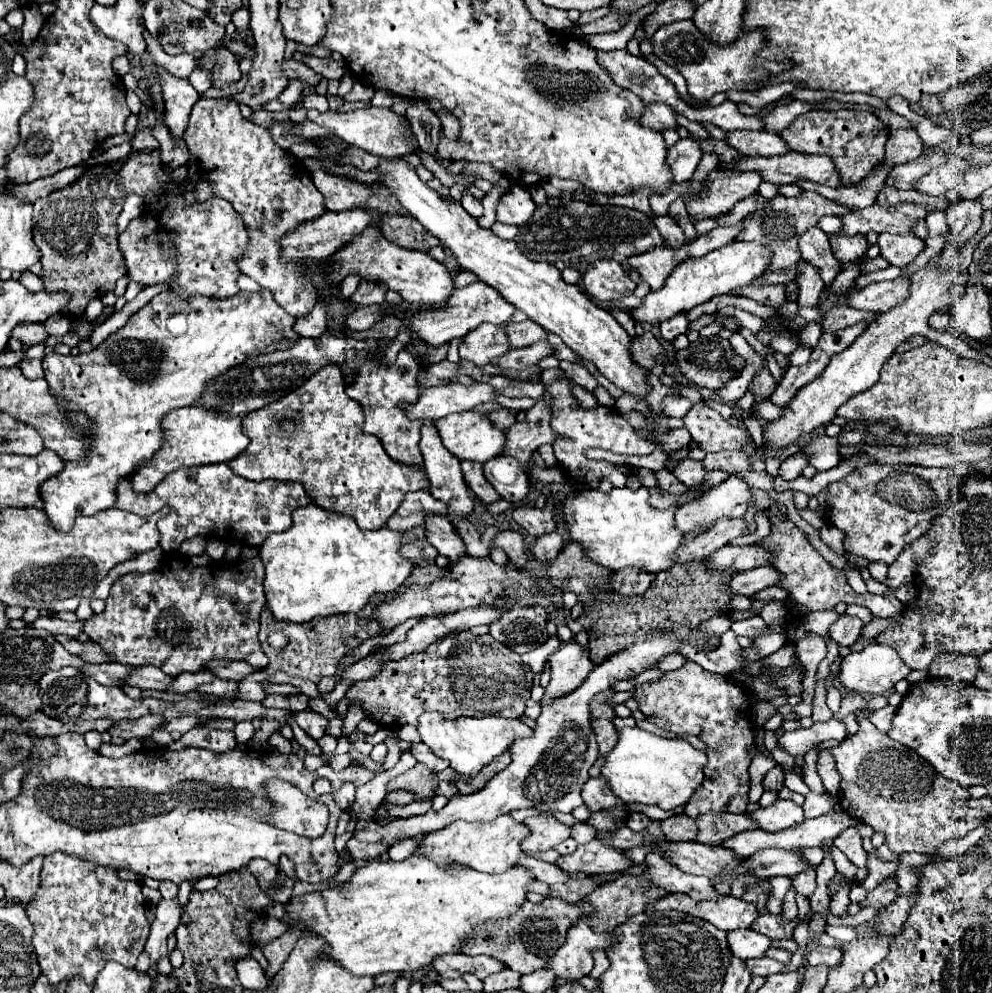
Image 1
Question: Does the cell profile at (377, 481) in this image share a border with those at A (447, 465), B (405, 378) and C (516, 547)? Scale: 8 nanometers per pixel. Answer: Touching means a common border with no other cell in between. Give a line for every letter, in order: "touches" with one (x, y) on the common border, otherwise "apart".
A: touches (427, 477)
B: touches (374, 435)
C: apart

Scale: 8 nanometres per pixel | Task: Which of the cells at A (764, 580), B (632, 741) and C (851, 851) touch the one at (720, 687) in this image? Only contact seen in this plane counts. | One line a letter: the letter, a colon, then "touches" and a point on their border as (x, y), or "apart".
A: apart
B: touches (703, 777)
C: apart

